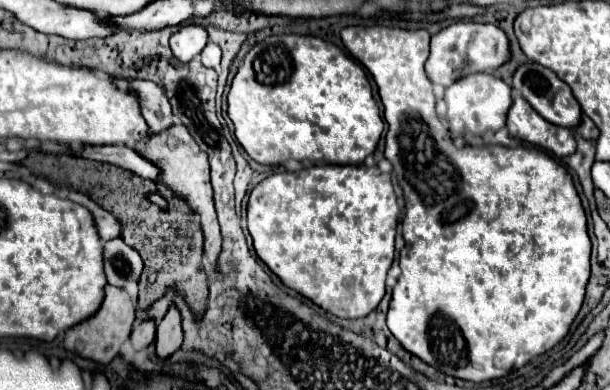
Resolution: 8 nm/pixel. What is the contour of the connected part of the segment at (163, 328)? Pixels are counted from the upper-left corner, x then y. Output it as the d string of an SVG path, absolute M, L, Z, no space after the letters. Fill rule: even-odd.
M172 306L168 314L156 328L156 356L160 360L172 356L182 344L182 326L180 326L180 312Z

